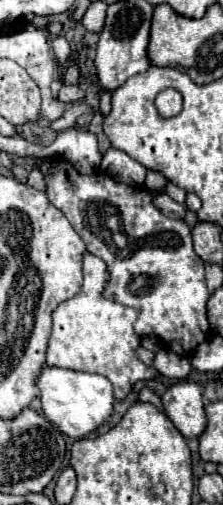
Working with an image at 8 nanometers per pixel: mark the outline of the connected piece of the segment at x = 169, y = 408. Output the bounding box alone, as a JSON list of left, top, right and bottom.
[161,381,207,439]

